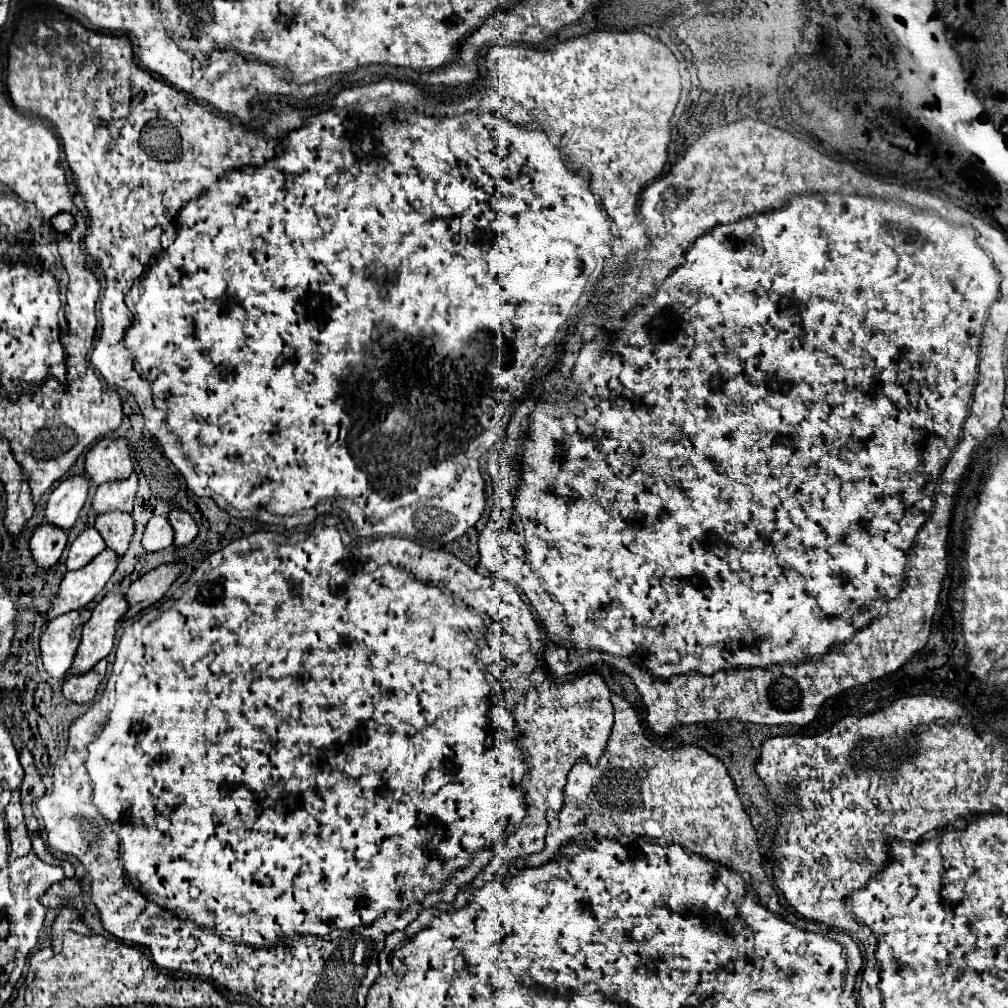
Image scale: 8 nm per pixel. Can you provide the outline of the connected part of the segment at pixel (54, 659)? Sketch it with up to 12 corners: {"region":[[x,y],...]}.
{"region":[[88,607],[50,621],[40,639],[46,671],[62,679],[80,645]]}

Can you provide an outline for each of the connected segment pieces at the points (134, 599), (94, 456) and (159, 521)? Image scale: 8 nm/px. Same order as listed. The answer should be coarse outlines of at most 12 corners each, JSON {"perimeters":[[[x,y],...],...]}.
{"perimeters":[[[184,559],[166,563],[134,581],[126,593],[138,615],[164,597],[184,571]],[[126,437],[100,439],[86,455],[96,483],[132,473]],[[166,517],[148,521],[142,545],[148,553],[174,545]]]}

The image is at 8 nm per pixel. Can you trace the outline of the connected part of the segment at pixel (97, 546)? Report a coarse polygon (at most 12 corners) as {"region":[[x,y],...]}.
{"region":[[94,527],[70,545],[66,567],[80,569],[104,549]]}

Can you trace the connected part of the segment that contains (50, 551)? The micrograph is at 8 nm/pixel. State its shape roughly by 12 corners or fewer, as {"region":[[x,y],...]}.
{"region":[[40,523],[30,539],[38,567],[54,565],[66,531]]}

